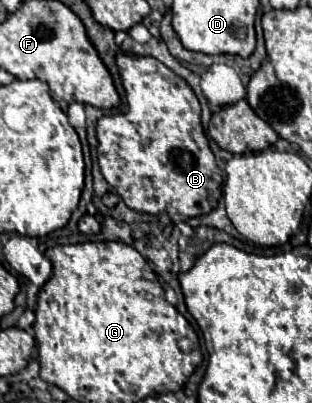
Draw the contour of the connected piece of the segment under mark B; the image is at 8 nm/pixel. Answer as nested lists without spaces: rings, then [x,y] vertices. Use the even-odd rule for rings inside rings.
[[[120,52],[116,56],[116,64],[120,68],[124,88],[126,88],[128,112],[104,116],[98,120],[98,126],[96,126],[98,164],[100,164],[102,176],[112,188],[116,188],[120,198],[124,198],[126,206],[136,212],[148,212],[148,214],[168,212],[174,224],[178,224],[178,216],[192,218],[192,216],[210,214],[222,198],[224,172],[218,168],[216,158],[204,136],[204,130],[200,124],[200,104],[196,94],[192,92],[192,88],[186,84],[184,78],[176,76],[156,58],[150,58],[150,56],[138,58],[138,56]]]

